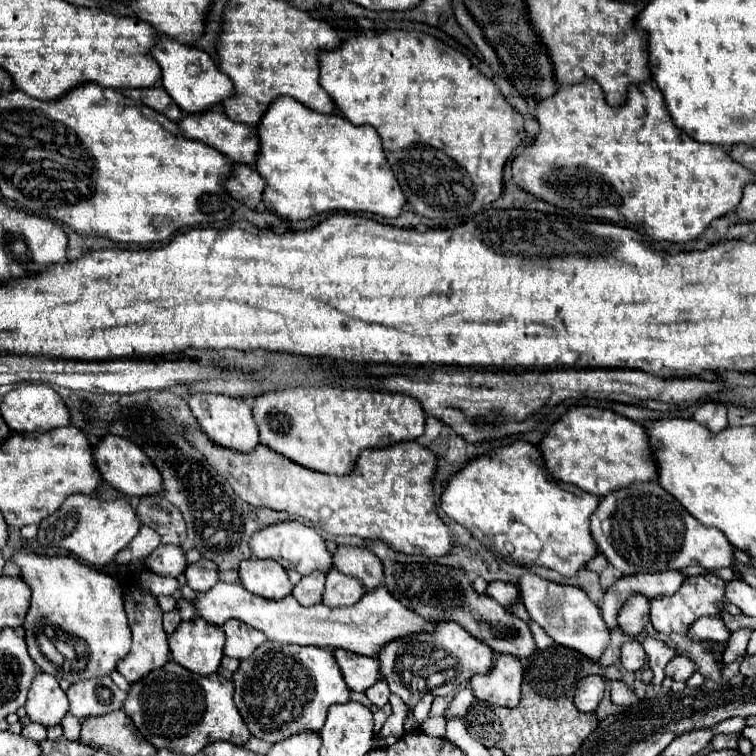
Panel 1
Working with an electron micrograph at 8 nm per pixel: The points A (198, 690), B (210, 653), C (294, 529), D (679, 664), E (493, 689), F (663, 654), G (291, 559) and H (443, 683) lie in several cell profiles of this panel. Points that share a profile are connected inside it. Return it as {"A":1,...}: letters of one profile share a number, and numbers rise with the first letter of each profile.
{"A":1,"B":2,"C":3,"D":4,"E":5,"F":6,"G":3,"H":7}

